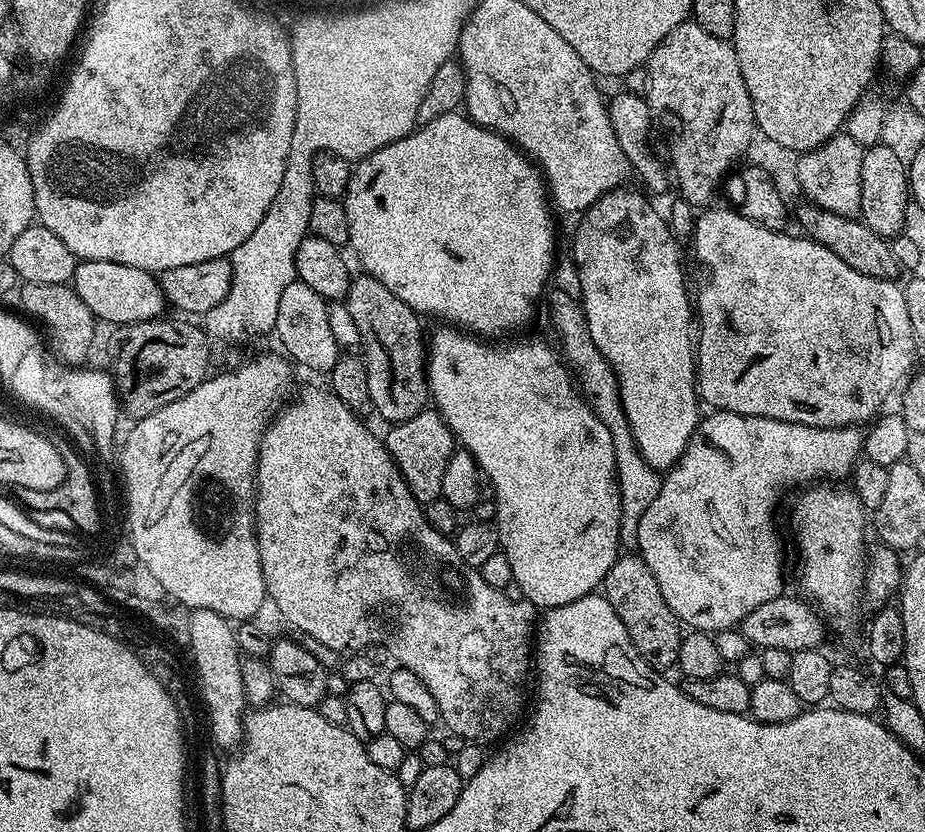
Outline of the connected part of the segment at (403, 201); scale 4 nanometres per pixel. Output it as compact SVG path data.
M464 114L440 116L437 120L431 120L428 124L417 127L407 136L382 146L378 151L359 161L351 169L348 188L342 199L346 218L350 222L348 244L356 251L356 256L364 267L361 269L367 275L378 278L382 286L386 286L393 294L398 294L398 298L402 298L402 302L406 302L418 314L423 314L425 317L437 316L440 322L459 326L484 338L500 338L505 334L515 333L512 332L515 328L531 322L532 315L536 312L536 304L532 300L538 299L539 296L541 299L545 295L546 285L554 272L552 251L556 248L556 236L552 233L553 209L550 207L550 197L537 165L525 153L510 146L509 141L505 140L499 132L481 128Z

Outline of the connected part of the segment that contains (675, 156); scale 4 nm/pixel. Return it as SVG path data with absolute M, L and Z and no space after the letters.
M689 18L684 23L674 26L666 38L652 51L646 62L648 68L648 92L646 99L655 119L669 132L668 152L672 155L670 168L674 173L674 184L692 204L708 206L718 196L718 189L726 177L741 163L740 150L748 143L752 129L754 106L750 102L750 90L742 78L738 66L738 54L731 43L723 36L715 36L706 31L695 19Z

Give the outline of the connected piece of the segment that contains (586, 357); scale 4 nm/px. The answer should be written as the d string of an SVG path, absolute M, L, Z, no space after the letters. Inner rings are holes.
M552 286L547 289L548 312L552 315L552 324L560 335L559 347L562 349L563 359L566 361L578 391L584 401L591 406L594 414L602 418L602 426L610 430L610 438L614 438L614 456L616 458L616 485L620 488L620 546L625 553L632 554L638 549L638 522L642 522L642 514L654 498L658 498L658 490L662 479L661 473L644 461L638 446L632 437L632 427L624 413L620 401L620 387L616 381L614 370L610 362L594 346L588 336L588 323L584 306L580 300L570 298L566 290Z

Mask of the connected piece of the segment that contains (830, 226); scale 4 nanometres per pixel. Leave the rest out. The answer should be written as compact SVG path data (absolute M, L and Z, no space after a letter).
M804 202L797 212L795 209L794 220L800 223L799 231L807 239L818 242L826 246L826 250L838 254L838 258L842 258L846 266L858 270L858 274L870 274L870 278L882 278L883 280L897 279L898 265L892 253L891 243L885 237L874 234L874 230L867 228L863 220L834 214L811 202Z

